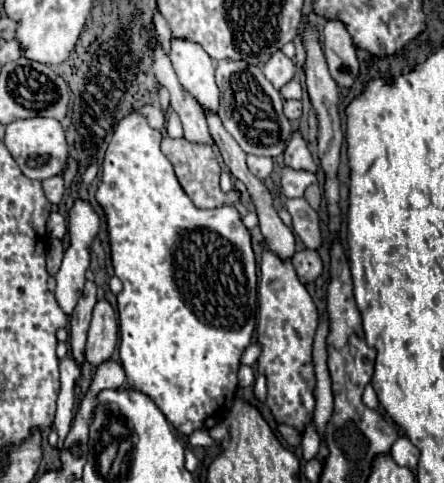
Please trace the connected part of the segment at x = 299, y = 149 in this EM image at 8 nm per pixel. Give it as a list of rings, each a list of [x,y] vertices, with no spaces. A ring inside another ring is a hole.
[[[295,130],[291,134],[291,140],[287,142],[287,148],[285,148],[285,164],[287,166],[293,166],[295,170],[317,170],[313,158],[311,158],[311,152],[307,150],[307,144],[301,136],[299,130]]]

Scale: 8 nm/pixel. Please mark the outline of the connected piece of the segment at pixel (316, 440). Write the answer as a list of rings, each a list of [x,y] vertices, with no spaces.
[[[313,422],[307,424],[307,428],[303,430],[303,442],[301,442],[301,446],[303,446],[303,458],[305,460],[311,460],[311,458],[317,456],[319,446],[321,446],[321,436],[317,434],[317,428],[315,428]]]

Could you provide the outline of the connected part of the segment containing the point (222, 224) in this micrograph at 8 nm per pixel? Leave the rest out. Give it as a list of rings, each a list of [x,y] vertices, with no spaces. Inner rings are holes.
[[[133,112],[125,116],[115,134],[113,140],[107,146],[105,158],[103,158],[103,176],[101,184],[97,190],[97,202],[105,208],[107,212],[107,228],[109,228],[109,242],[111,242],[111,260],[115,268],[115,276],[123,282],[123,292],[117,294],[117,310],[119,310],[119,334],[121,334],[121,364],[127,374],[127,386],[141,390],[153,402],[161,408],[165,418],[181,432],[181,434],[191,434],[195,430],[209,430],[213,428],[219,420],[223,420],[235,398],[237,390],[237,372],[241,364],[241,354],[243,350],[251,344],[251,336],[255,330],[255,314],[257,314],[257,266],[255,266],[255,256],[251,250],[251,236],[249,230],[243,226],[239,212],[233,206],[221,206],[213,210],[199,210],[193,206],[191,198],[183,192],[179,186],[171,162],[165,158],[165,154],[159,148],[161,144],[161,132],[149,128],[147,120],[139,114]]]

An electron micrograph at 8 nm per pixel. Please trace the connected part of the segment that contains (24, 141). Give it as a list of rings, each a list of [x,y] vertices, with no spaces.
[[[27,118],[11,122],[5,128],[5,146],[19,164],[21,172],[33,180],[45,180],[61,174],[67,164],[67,140],[61,124],[55,118]]]

